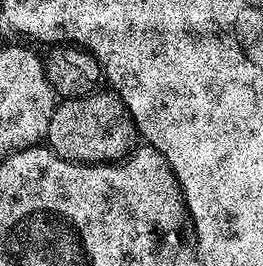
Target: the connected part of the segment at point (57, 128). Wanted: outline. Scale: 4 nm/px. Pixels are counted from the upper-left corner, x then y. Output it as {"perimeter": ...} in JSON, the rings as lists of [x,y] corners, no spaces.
{"perimeter":[[[93,93],[77,99],[60,99],[50,117],[47,146],[71,163],[115,163],[137,146],[136,123],[119,95]]]}

